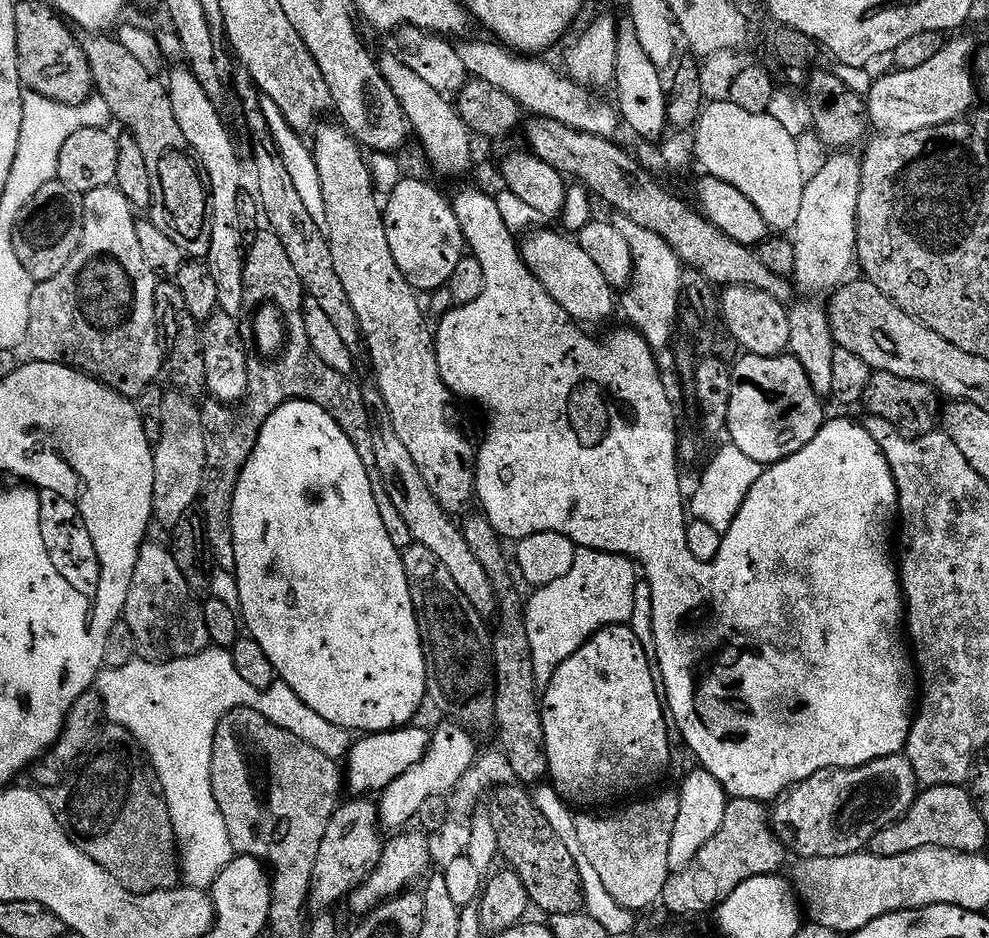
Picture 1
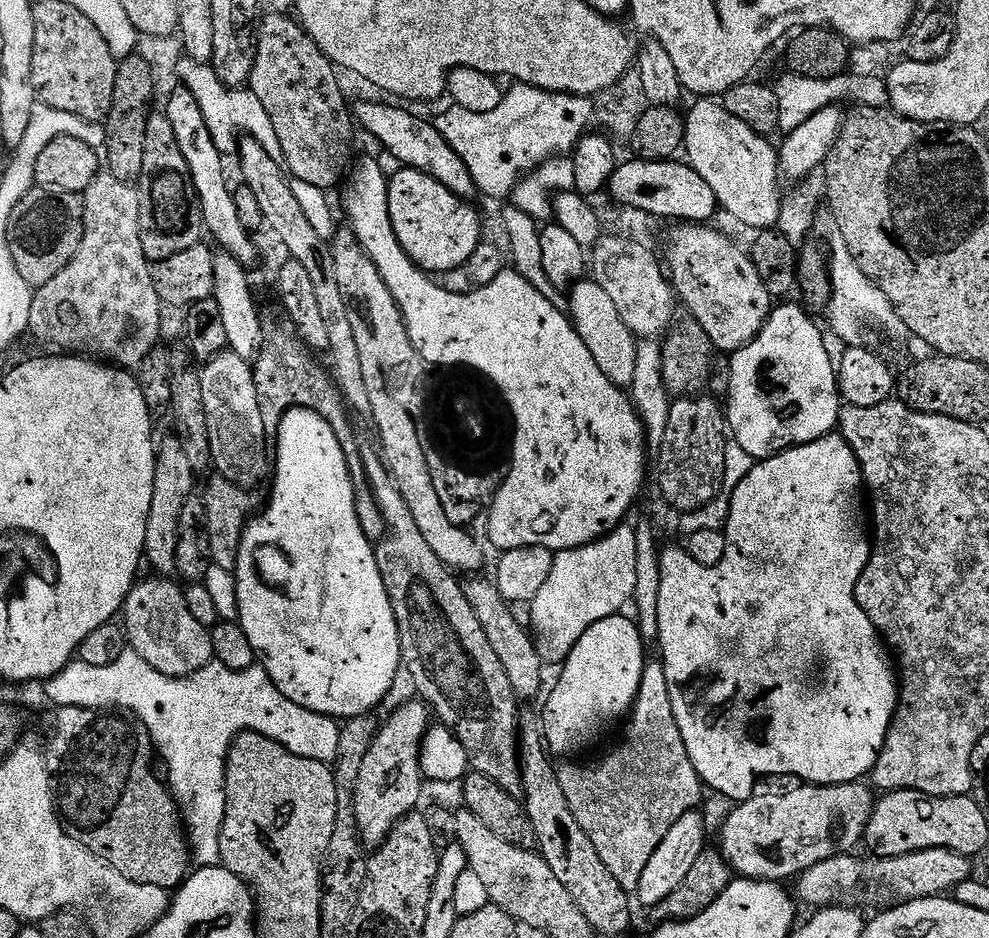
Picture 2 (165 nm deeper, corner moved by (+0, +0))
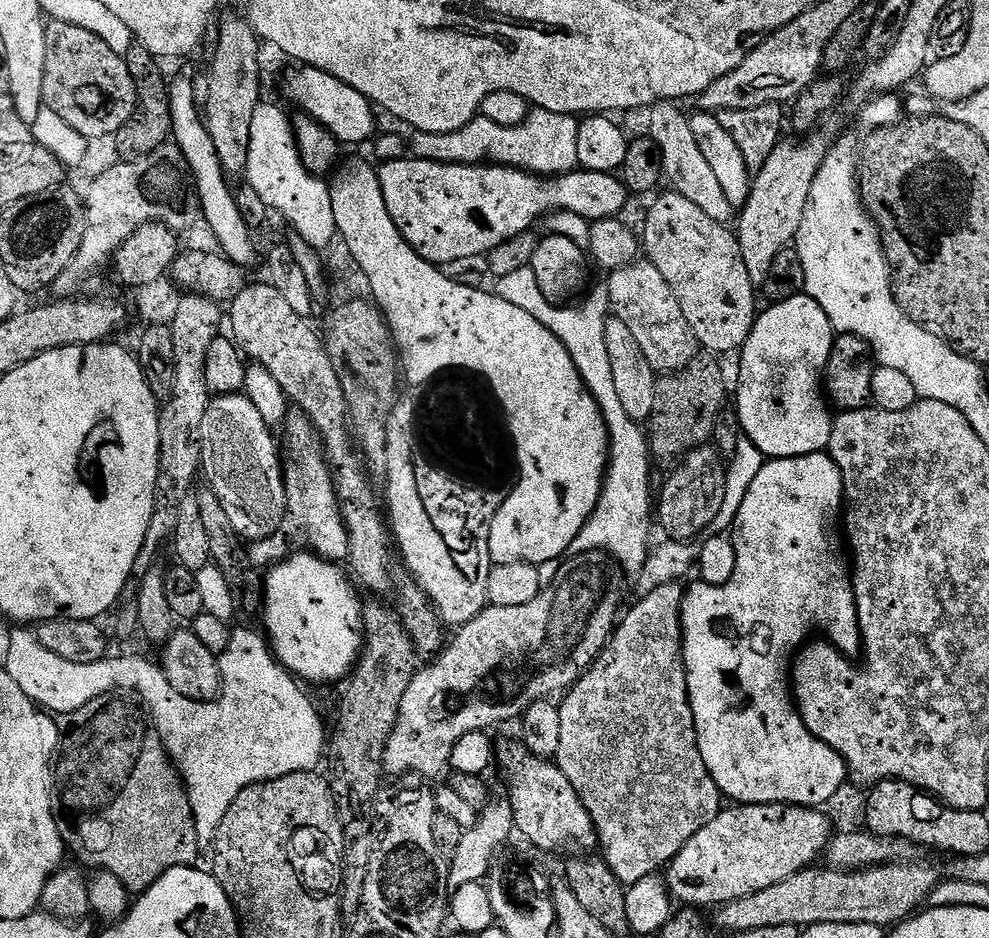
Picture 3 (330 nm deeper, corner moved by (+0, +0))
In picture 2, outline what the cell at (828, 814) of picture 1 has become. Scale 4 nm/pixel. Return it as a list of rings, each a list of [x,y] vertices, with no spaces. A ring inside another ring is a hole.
[[[857,782],[855,784],[806,784],[801,783],[800,788],[792,788],[789,792],[784,792],[781,796],[760,796],[761,794],[753,795],[752,799],[737,803],[736,808],[728,816],[728,821],[724,824],[724,829],[720,832],[719,851],[723,852],[725,861],[730,865],[733,873],[737,877],[745,880],[771,880],[773,882],[788,882],[793,878],[799,877],[801,872],[810,870],[814,866],[818,866],[818,862],[826,862],[835,856],[842,856],[853,851],[852,848],[857,843],[858,845],[864,839],[864,831],[870,822],[870,814],[874,803],[873,789],[867,783]]]

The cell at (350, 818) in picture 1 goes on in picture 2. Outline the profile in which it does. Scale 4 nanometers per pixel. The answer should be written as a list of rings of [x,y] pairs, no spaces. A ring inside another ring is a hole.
[[[413,698],[385,724],[383,721],[379,725],[370,750],[366,750],[366,759],[358,769],[358,782],[352,795],[352,809],[365,849],[379,848],[400,820],[417,811],[416,803],[426,792],[426,781],[420,769],[420,747],[430,727],[428,716],[430,720],[428,705]]]

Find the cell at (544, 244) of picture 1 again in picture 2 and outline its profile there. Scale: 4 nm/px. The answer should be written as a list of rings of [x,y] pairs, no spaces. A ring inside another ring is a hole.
[[[580,279],[572,285],[570,295],[572,297],[568,300],[567,311],[582,342],[586,342],[586,350],[590,350],[590,358],[598,362],[598,370],[602,370],[602,374],[606,374],[606,378],[610,378],[610,382],[614,382],[616,388],[631,389],[637,364],[638,337],[628,329],[626,322],[622,322],[614,301],[606,295],[606,290],[602,290],[602,286],[596,284],[595,280]]]

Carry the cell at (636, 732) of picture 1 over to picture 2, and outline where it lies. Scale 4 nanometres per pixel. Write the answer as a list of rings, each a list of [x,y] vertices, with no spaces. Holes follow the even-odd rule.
[[[617,614],[594,622],[570,650],[559,669],[560,677],[544,704],[542,731],[544,742],[553,757],[572,758],[575,752],[588,748],[611,724],[631,713],[642,686],[646,663],[646,641],[640,636],[640,625],[628,614]]]

